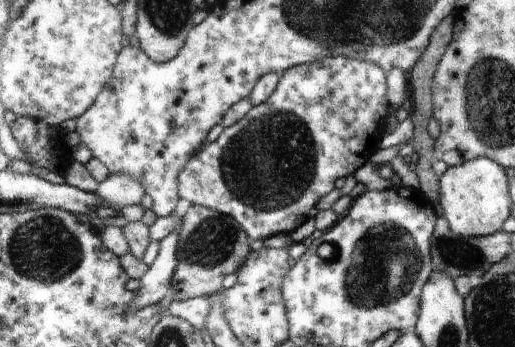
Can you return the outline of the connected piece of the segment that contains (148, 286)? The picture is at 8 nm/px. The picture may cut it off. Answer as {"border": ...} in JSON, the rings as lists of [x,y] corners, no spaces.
{"border":[[[182,218],[179,219],[179,225],[177,225],[169,236],[166,236],[159,243],[158,254],[149,270],[140,278],[140,288],[136,290],[136,299],[130,304],[128,311],[130,313],[135,312],[137,309],[143,308],[147,305],[154,305],[155,303],[161,302],[167,294],[167,290],[172,287],[173,284],[173,273],[178,265],[178,242],[180,235],[180,224],[182,223]]]}

